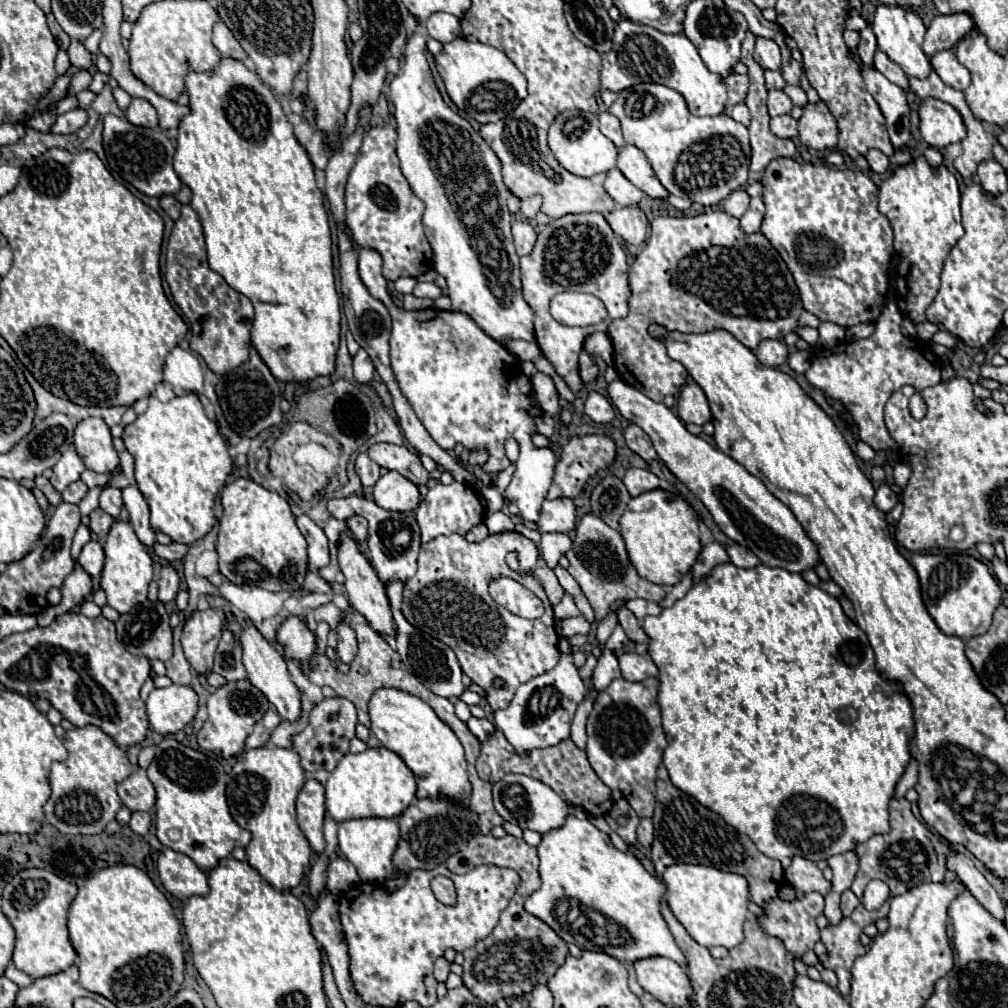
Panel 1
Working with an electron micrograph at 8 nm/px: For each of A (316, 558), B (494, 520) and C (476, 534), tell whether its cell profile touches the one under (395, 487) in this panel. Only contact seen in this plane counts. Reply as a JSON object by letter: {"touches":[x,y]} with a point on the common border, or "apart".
{"A":"apart","B":"apart","C":"apart"}

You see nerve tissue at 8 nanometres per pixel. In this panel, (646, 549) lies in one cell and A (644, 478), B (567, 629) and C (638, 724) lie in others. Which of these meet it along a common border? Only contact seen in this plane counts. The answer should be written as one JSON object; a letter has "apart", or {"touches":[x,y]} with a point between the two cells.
{"A":{"touches":[650,489]},"B":"apart","C":"apart"}

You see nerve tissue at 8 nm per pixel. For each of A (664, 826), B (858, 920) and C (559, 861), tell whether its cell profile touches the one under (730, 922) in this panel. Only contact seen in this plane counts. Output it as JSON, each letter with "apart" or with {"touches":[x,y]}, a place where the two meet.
{"A":{"touches":[720,869]},"B":"apart","C":{"touches":[666,887]}}

